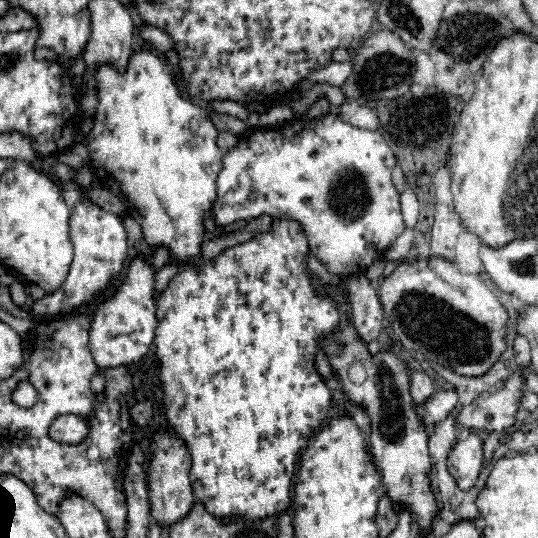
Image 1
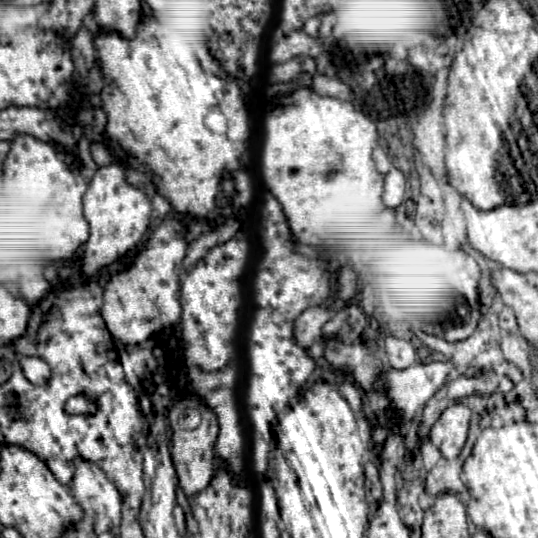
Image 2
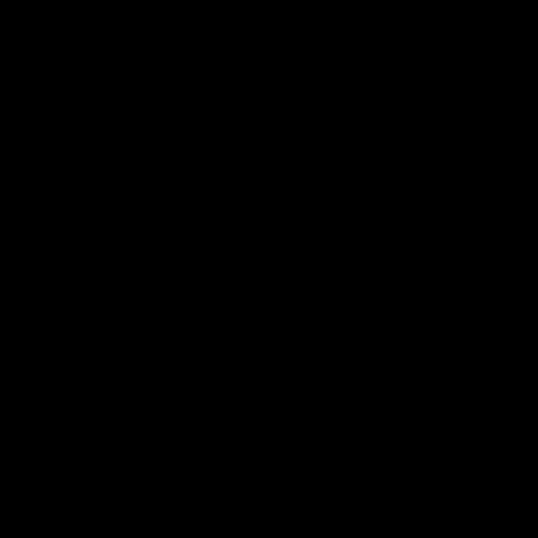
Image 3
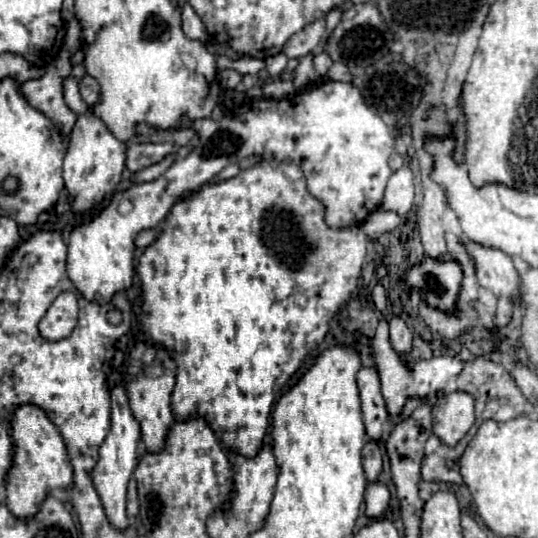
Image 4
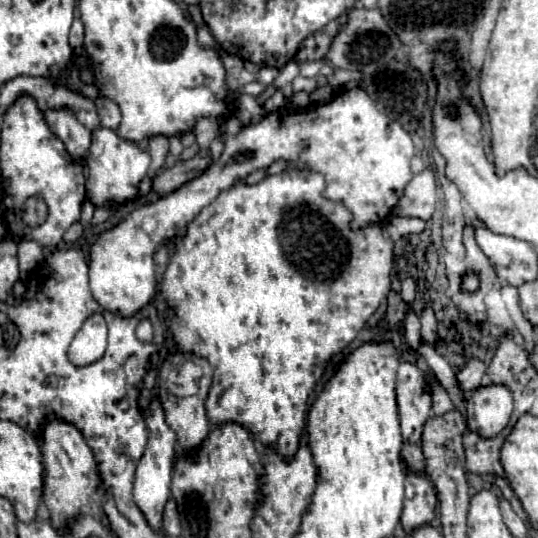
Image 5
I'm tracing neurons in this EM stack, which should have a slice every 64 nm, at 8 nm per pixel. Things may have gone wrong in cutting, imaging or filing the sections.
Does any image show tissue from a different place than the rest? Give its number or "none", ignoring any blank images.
none

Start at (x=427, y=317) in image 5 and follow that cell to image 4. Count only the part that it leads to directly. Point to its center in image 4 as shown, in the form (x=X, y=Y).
(x=400, y=336)

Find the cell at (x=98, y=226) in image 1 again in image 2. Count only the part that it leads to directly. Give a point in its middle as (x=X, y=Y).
(x=119, y=212)

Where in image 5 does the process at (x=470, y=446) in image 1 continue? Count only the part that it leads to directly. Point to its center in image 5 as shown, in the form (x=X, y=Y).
(x=490, y=408)

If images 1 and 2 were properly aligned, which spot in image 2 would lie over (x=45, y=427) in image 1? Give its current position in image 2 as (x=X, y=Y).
(x=60, y=405)

